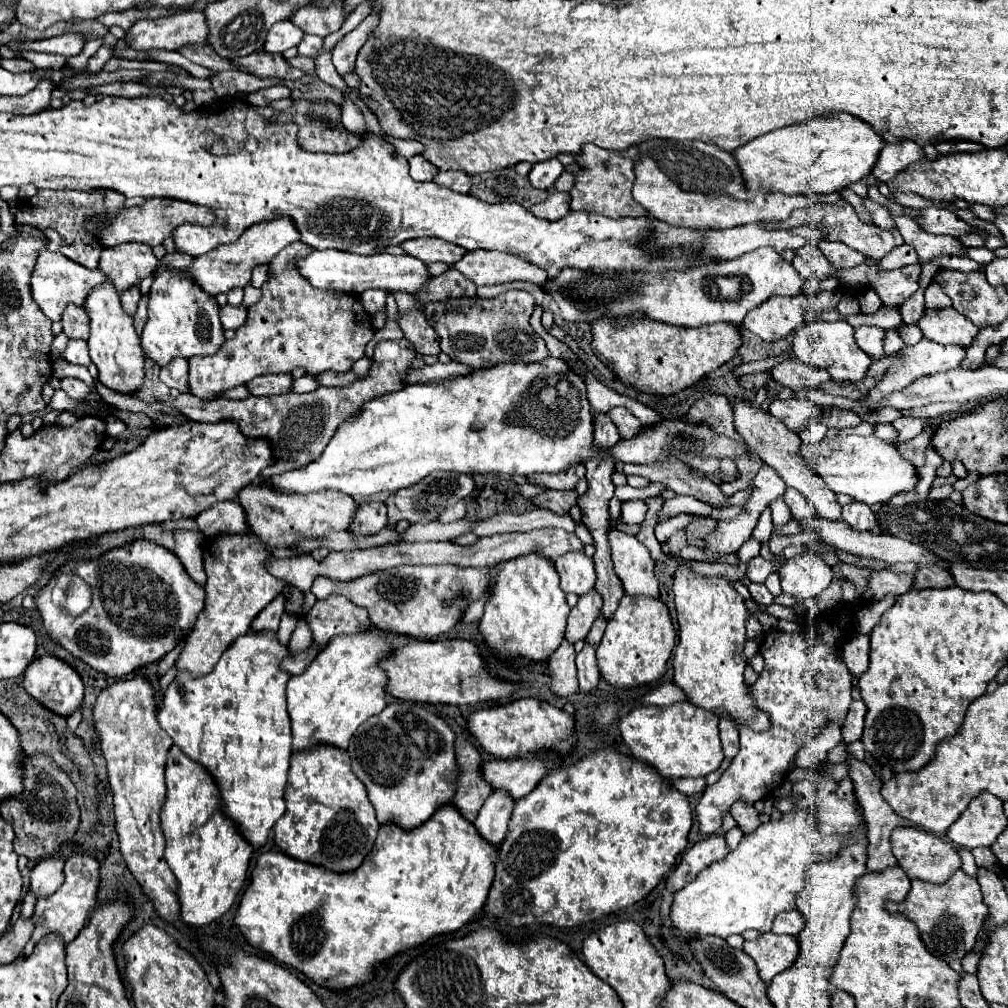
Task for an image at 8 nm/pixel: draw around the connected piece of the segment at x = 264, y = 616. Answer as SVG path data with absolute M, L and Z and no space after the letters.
M277 596L267 608L253 620L251 632L275 632L283 614L283 596Z

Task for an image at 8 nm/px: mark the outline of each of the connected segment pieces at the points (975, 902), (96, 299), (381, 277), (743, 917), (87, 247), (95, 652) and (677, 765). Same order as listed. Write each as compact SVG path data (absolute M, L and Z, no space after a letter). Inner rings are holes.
M957 870L945 884L911 880L911 890L905 902L887 904L887 910L903 912L911 922L915 922L927 950L945 962L961 960L963 954L975 946L977 930L983 926L983 918L987 916L987 906L983 906L983 896L979 894L979 882L963 870Z
M111 280L97 286L83 306L87 316L91 318L91 338L89 338L89 352L91 360L99 370L97 380L125 396L133 396L141 390L145 378L145 352L141 348L139 336L133 328L133 318L121 308L119 292L111 286Z
M315 250L305 258L295 260L297 272L319 290L341 290L349 294L361 294L369 288L381 288L385 292L417 292L429 280L427 266L413 256L391 256L391 254L371 254L357 256L341 250Z
M793 810L783 814L777 822L761 824L753 834L745 836L735 852L729 852L723 860L707 866L693 882L673 896L671 904L671 926L685 940L699 940L705 936L727 938L745 930L769 932L777 914L795 910L795 898L803 890L803 874L811 862L835 858L839 850L839 838L819 836L815 822L811 822L811 810Z
M39 190L37 196L29 198L29 200L23 200L19 202L19 212L15 214L15 220L17 224L35 224L47 238L47 250L51 252L59 252L63 254L65 258L89 268L89 270L95 270L97 268L97 260L99 260L99 254L101 254L101 246L97 242L97 238L93 234L87 236L87 230L83 230L85 226L85 218L87 216L95 216L95 214L117 214L123 206L125 198L121 194L115 194L113 190L91 190L91 192L77 192L77 190Z
M139 540L125 544L103 554L99 560L77 562L75 566L75 572L93 592L91 606L81 616L71 616L55 606L51 600L51 586L45 586L35 596L35 604L53 640L93 670L113 678L127 676L147 664L159 662L187 638L199 612L205 608L203 586L185 572L181 560L171 550L153 542ZM121 564L125 568L121 568ZM115 582L125 582L123 600L119 602L115 600Z
M675 702L659 710L659 706L637 706L619 720L619 730L631 754L651 764L663 778L697 778L707 776L723 762L723 750L717 730L717 718L691 706Z

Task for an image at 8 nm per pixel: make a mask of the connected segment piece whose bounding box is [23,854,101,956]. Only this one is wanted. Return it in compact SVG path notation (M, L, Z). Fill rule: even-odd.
M73 854L67 862L65 862L65 882L57 888L57 892L53 892L51 896L39 898L37 906L35 906L35 914L33 914L33 922L35 922L35 930L31 940L25 946L23 956L29 956L33 952L33 946L51 932L57 932L59 936L63 936L65 942L75 940L75 936L81 932L81 928L87 924L89 914L95 906L97 900L97 888L99 888L99 862L89 856L89 854Z

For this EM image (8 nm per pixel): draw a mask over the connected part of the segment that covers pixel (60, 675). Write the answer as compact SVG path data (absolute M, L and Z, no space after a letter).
M55 656L35 658L23 674L23 688L41 706L63 718L71 716L83 702L79 674Z

